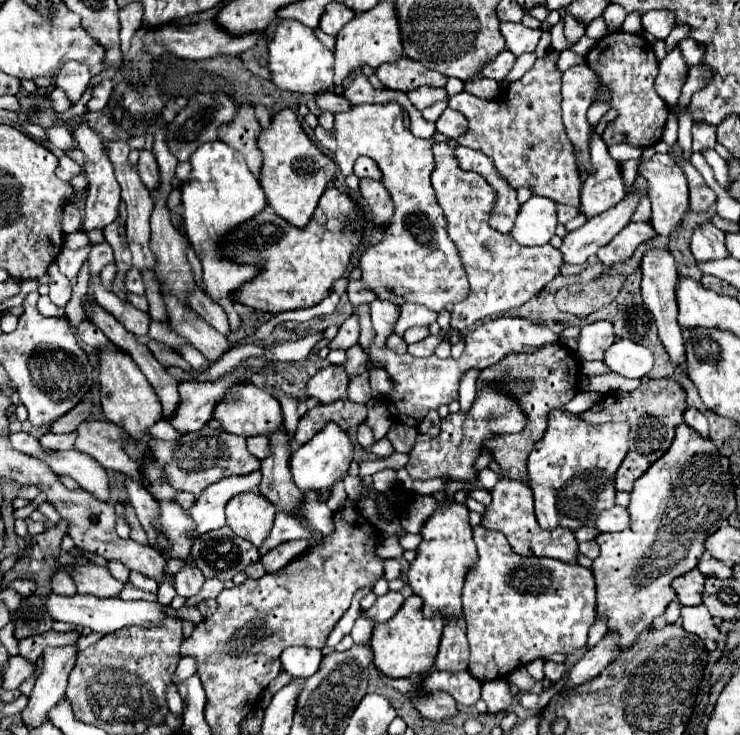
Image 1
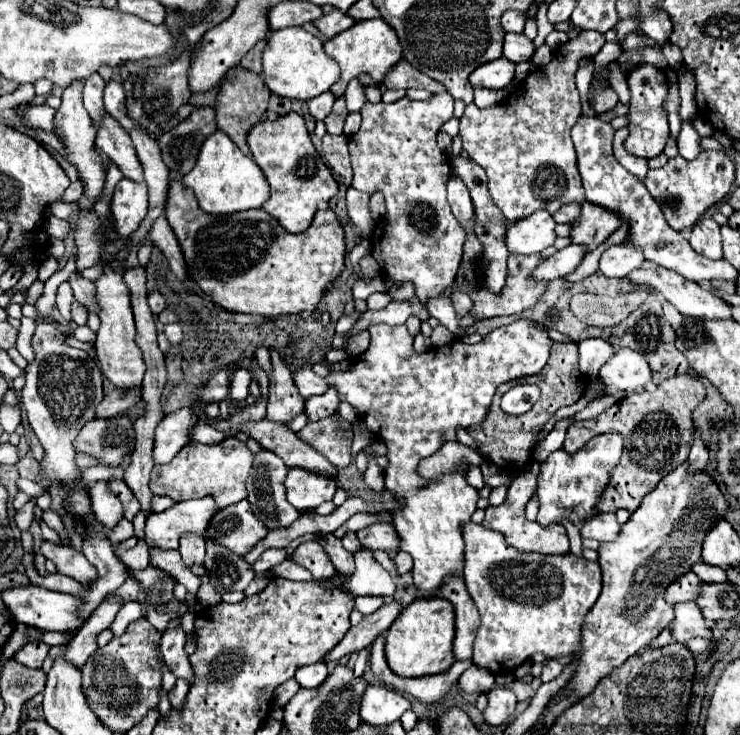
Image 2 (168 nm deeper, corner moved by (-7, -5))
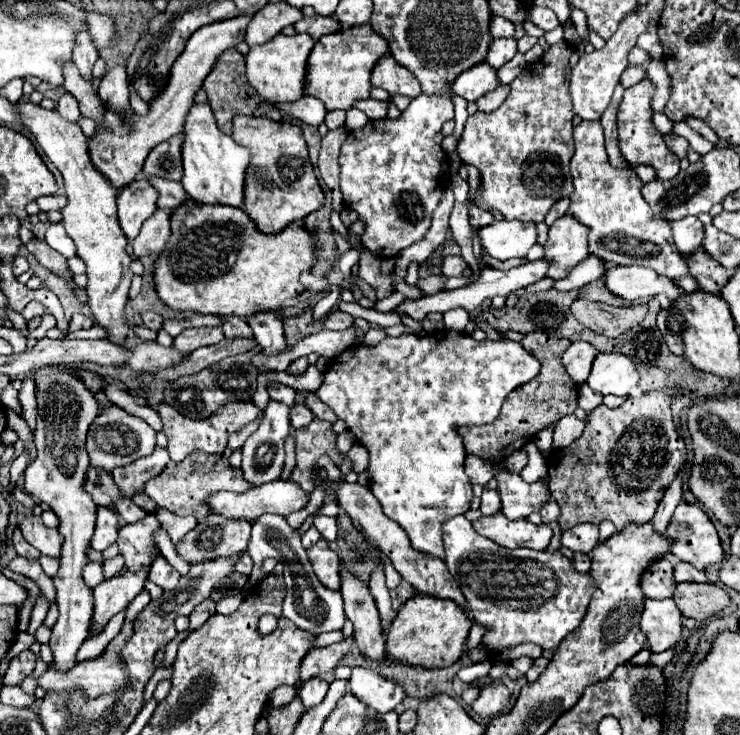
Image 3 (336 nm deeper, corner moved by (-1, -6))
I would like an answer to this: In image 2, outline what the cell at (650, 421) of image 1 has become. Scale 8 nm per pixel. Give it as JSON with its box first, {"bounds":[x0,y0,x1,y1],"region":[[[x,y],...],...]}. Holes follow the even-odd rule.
{"bounds":[564,375,706,513],"region":[[[688,375],[670,377],[664,383],[660,383],[654,391],[632,393],[626,399],[612,405],[610,409],[606,409],[602,415],[588,421],[576,421],[568,427],[564,449],[570,453],[578,451],[594,435],[600,433],[618,431],[624,437],[622,461],[612,471],[610,483],[602,495],[602,501],[598,503],[598,513],[618,511],[618,509],[636,511],[644,495],[652,491],[664,475],[668,475],[688,459],[690,445],[696,433],[692,423],[692,411],[704,397],[706,389],[702,381]]]}

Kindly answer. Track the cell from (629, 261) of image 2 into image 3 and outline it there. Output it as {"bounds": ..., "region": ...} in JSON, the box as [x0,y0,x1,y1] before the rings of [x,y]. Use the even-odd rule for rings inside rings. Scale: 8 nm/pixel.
{"bounds":[554,256,606,292],"region":[[[588,256],[584,262],[580,262],[566,278],[556,280],[554,288],[558,292],[570,292],[570,290],[578,290],[582,286],[586,286],[588,282],[600,280],[604,276],[606,264],[602,260],[598,260],[596,256]]]}

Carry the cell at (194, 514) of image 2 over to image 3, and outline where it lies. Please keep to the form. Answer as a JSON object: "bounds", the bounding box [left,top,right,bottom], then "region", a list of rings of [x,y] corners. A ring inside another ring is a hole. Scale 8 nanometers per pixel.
{"bounds":[118,514,160,570],"region":[[[148,514],[144,520],[124,524],[118,528],[118,550],[126,560],[126,568],[140,570],[142,566],[148,566],[152,562],[152,552],[156,548],[156,542],[152,534],[160,528],[154,514]]]}

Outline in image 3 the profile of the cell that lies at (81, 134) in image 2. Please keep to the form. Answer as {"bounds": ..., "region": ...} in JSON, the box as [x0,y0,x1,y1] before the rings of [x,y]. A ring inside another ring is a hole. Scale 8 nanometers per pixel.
{"bounds":[14,100,132,346],"region":[[[30,100],[14,102],[14,110],[20,116],[20,122],[26,130],[30,130],[36,138],[36,142],[42,146],[48,160],[60,170],[64,178],[66,198],[68,204],[62,210],[64,226],[68,236],[76,244],[78,256],[86,262],[86,274],[88,274],[88,298],[90,298],[90,310],[96,318],[96,322],[108,330],[108,340],[124,346],[128,324],[126,324],[126,302],[128,302],[128,288],[132,280],[130,272],[130,254],[126,252],[126,236],[118,224],[116,216],[116,190],[114,186],[100,176],[100,172],[92,166],[90,154],[88,154],[88,138],[82,134],[80,124],[70,124],[60,118],[56,110],[42,110],[40,104],[32,104]]]}

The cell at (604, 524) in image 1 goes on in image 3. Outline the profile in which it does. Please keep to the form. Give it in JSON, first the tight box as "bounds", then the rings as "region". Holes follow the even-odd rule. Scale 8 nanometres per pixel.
{"bounds":[560,524,598,554],"region":[[[580,524],[576,528],[564,530],[560,536],[560,544],[572,552],[590,554],[598,544],[598,526],[596,524]]]}

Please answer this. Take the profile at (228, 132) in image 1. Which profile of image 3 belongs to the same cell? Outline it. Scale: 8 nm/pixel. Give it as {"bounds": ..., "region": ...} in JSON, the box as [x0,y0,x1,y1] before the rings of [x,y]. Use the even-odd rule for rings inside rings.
{"bounds":[204,48,260,134],"region":[[[228,48],[222,52],[212,68],[212,72],[204,80],[204,90],[208,94],[208,104],[216,116],[218,128],[224,134],[232,132],[232,118],[238,114],[254,114],[254,110],[260,104],[260,96],[256,96],[254,88],[246,80],[246,66],[244,66],[244,56],[238,50]]]}

